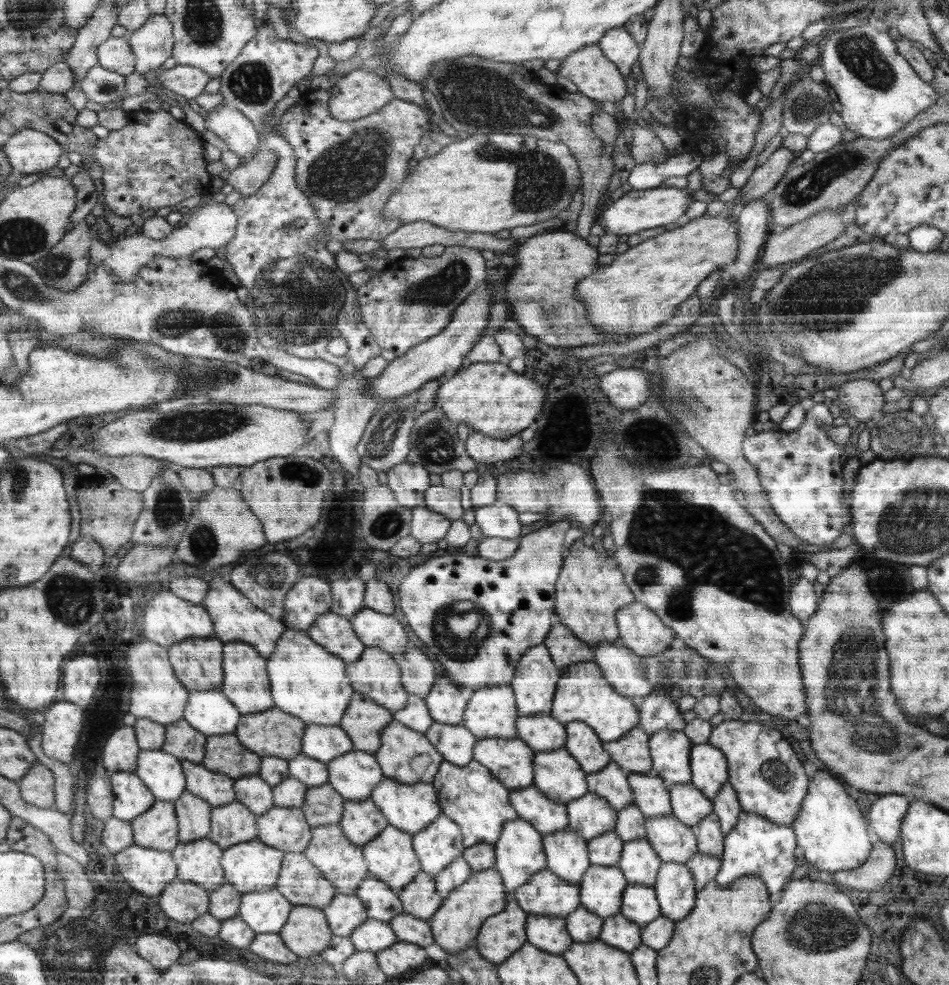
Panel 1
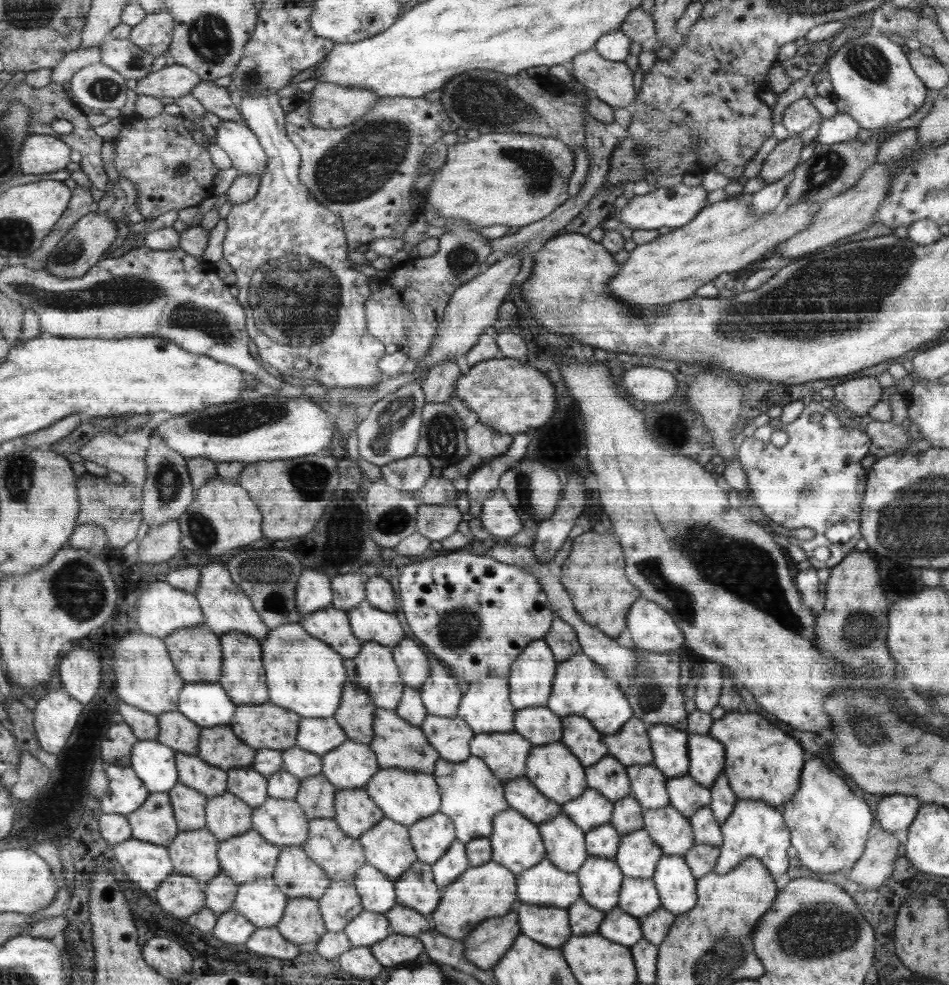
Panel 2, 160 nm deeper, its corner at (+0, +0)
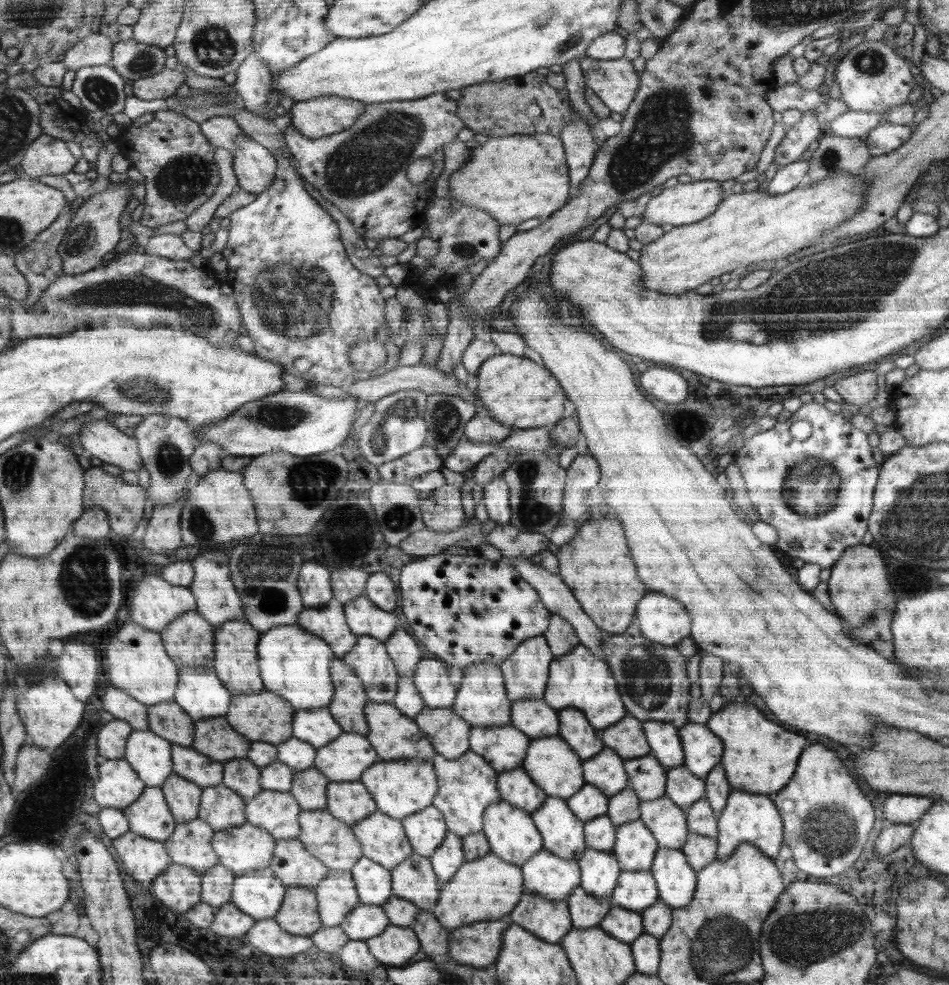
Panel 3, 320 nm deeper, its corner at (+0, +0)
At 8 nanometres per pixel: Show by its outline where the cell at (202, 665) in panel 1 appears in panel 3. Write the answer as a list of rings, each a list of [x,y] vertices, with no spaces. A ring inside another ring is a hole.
[[[186,611],[160,632],[165,651],[178,668],[212,666],[214,627],[197,611]]]

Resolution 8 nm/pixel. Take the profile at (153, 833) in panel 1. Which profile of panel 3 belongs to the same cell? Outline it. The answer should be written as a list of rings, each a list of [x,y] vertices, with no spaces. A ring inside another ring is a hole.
[[[148,786],[138,800],[121,812],[128,820],[129,831],[140,836],[164,842],[176,830],[176,818],[160,787]]]

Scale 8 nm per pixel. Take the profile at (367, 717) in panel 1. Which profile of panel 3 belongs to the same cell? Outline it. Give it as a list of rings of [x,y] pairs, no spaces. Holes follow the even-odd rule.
[[[340,658],[332,660],[334,696],[329,711],[346,732],[369,734],[368,718],[365,708],[368,706],[368,690],[361,677]]]

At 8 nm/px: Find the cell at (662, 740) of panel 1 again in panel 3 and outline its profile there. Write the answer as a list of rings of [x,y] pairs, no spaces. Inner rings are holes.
[[[649,720],[644,722],[644,731],[652,750],[651,755],[661,761],[662,765],[674,768],[684,764],[684,742],[677,725]]]

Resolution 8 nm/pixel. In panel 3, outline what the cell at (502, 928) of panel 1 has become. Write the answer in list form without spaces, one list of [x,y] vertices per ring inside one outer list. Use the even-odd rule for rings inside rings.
[[[510,915],[498,920],[481,921],[449,931],[448,958],[462,965],[487,968],[496,962],[502,934],[513,923]]]

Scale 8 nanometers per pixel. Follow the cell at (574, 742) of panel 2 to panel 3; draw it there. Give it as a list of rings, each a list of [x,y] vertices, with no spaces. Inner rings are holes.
[[[569,708],[561,711],[561,738],[566,744],[572,746],[574,752],[582,760],[590,760],[605,750],[604,741],[594,732],[594,728],[588,724],[582,712]]]

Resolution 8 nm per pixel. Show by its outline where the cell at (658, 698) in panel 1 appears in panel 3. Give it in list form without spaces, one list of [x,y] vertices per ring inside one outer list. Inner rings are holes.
[[[631,623],[626,632],[619,635],[605,635],[601,642],[603,660],[607,661],[613,676],[618,676],[618,688],[622,688],[622,700],[626,700],[626,708],[630,708],[630,716],[645,721],[662,721],[677,725],[680,730],[688,722],[686,710],[690,702],[690,680],[686,676],[686,657],[677,649],[677,646],[661,645],[651,641],[641,633],[639,624]]]

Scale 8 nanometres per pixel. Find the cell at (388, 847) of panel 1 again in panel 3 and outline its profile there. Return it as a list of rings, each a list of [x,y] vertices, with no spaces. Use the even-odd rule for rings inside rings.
[[[376,811],[352,827],[364,848],[364,856],[393,870],[414,854],[401,820]]]

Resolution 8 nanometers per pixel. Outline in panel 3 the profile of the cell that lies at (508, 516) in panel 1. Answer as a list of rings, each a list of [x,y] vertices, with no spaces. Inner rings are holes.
[[[500,475],[493,478],[483,486],[484,497],[482,498],[489,518],[498,525],[509,523],[512,518],[512,506],[509,504],[509,485],[505,478]]]

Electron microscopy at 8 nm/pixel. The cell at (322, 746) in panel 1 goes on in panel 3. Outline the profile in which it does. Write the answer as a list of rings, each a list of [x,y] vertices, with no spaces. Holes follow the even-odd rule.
[[[329,707],[316,710],[296,710],[293,718],[293,736],[313,745],[317,750],[324,748],[344,729],[337,723]]]

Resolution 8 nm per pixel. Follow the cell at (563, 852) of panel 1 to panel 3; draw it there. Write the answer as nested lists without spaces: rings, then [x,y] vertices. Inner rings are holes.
[[[549,797],[540,810],[530,814],[544,837],[544,848],[568,860],[580,860],[588,846],[585,844],[584,822],[569,808],[568,800],[562,797]]]

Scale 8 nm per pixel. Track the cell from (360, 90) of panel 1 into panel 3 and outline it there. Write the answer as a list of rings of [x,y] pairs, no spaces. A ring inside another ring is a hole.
[[[319,96],[294,102],[291,126],[306,138],[320,138],[345,131],[364,114],[366,104],[341,96]]]

